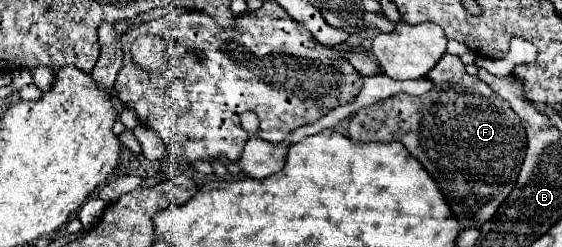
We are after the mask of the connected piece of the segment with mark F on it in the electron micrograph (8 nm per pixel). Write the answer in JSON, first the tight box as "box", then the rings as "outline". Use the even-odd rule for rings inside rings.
{"box":[347,53,525,229],"outline":[[[445,53],[431,69],[433,89],[421,97],[389,97],[357,111],[347,129],[351,141],[399,141],[437,181],[461,229],[479,227],[493,217],[511,193],[523,157],[525,127],[517,113],[479,77],[467,75],[459,57]]]}

